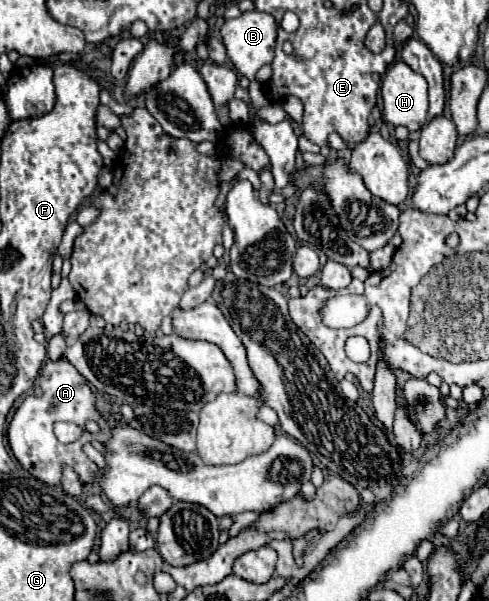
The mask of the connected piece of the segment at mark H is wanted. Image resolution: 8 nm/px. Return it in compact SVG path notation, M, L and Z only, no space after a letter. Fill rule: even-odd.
M394 62L382 80L382 116L394 126L420 130L428 120L428 84L406 62Z

